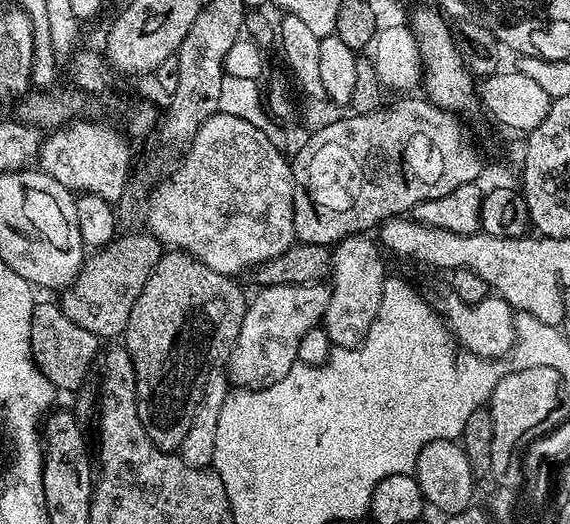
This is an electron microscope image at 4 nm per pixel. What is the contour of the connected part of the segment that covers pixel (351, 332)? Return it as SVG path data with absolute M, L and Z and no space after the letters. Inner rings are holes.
M352 235L334 246L331 255L329 288L331 298L321 325L327 330L332 346L353 349L361 345L369 327L379 317L383 284L388 279L389 270L383 266L380 246L371 242L367 235Z

